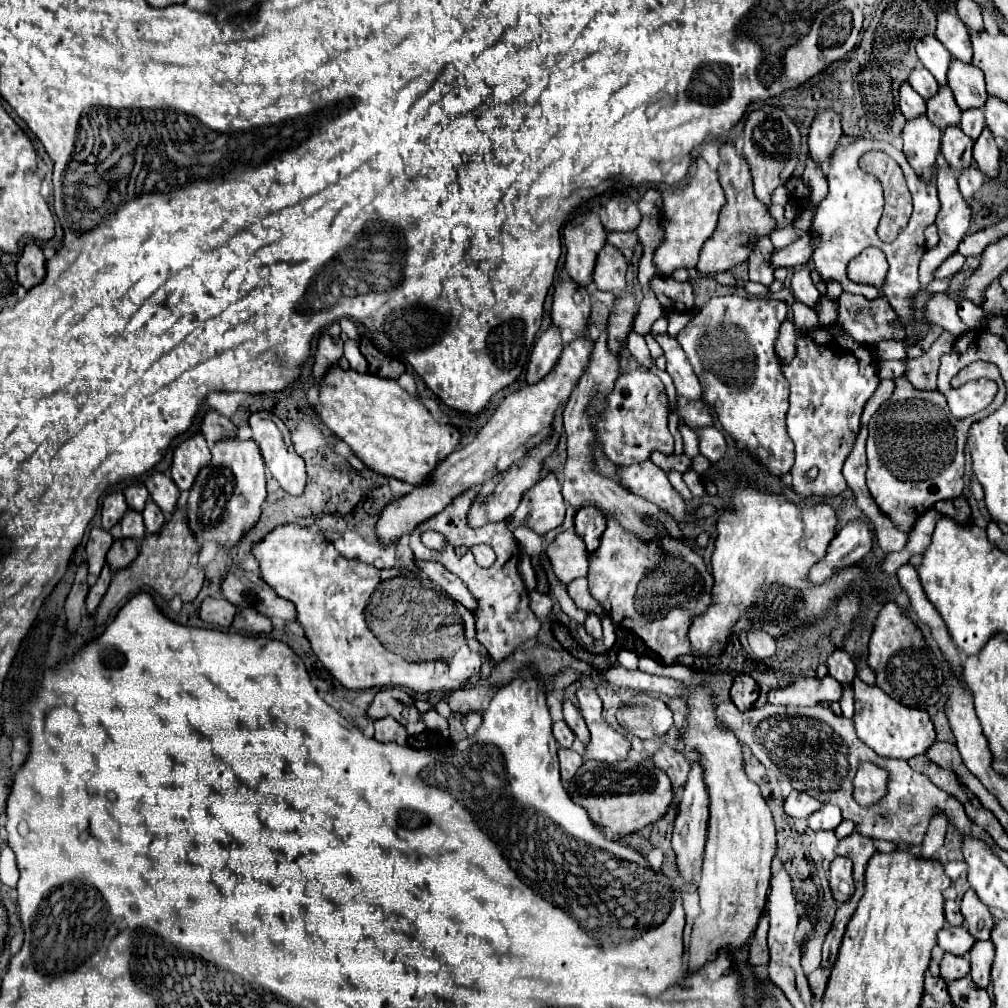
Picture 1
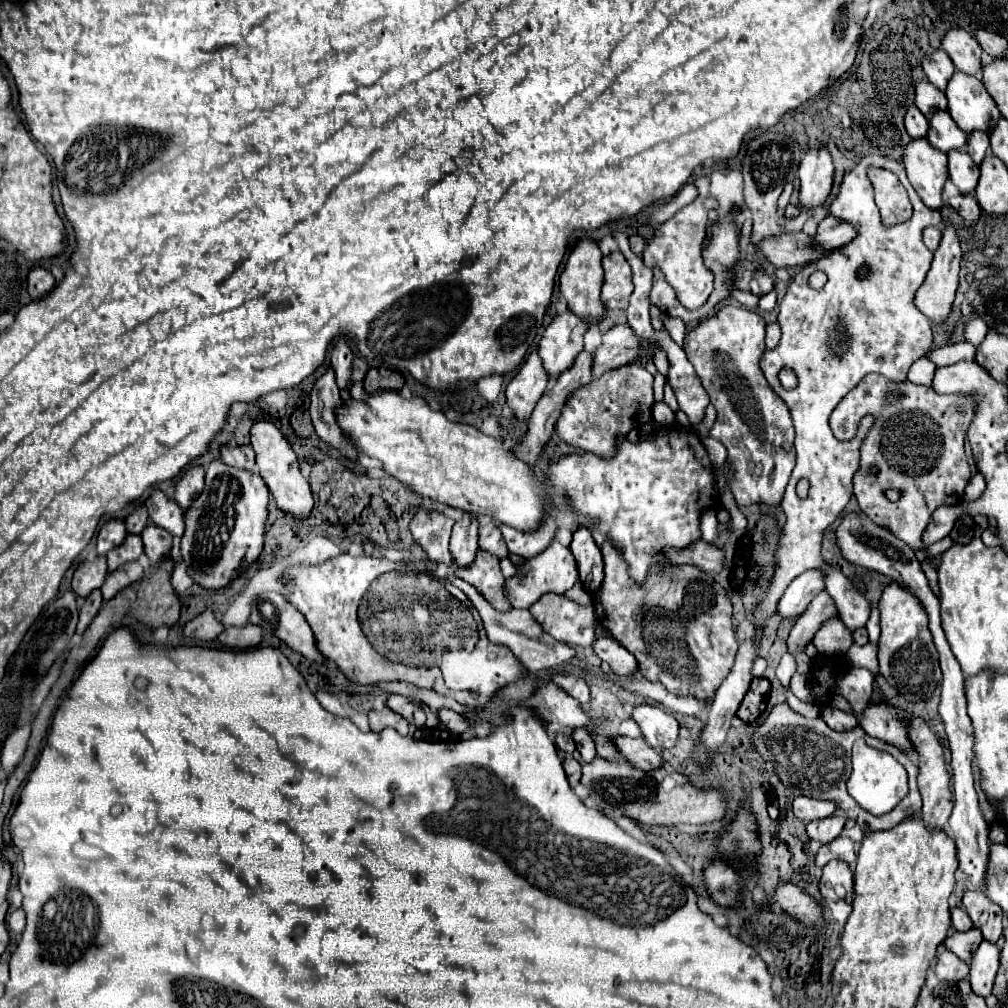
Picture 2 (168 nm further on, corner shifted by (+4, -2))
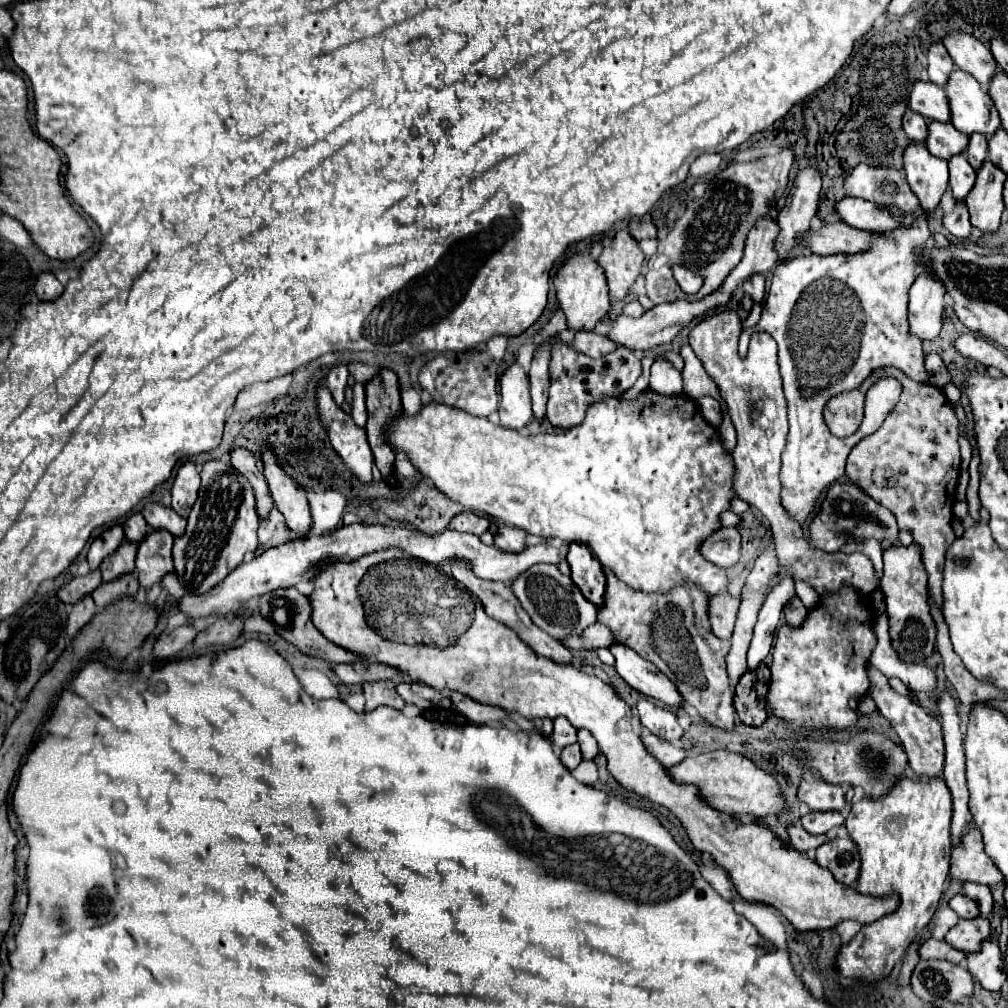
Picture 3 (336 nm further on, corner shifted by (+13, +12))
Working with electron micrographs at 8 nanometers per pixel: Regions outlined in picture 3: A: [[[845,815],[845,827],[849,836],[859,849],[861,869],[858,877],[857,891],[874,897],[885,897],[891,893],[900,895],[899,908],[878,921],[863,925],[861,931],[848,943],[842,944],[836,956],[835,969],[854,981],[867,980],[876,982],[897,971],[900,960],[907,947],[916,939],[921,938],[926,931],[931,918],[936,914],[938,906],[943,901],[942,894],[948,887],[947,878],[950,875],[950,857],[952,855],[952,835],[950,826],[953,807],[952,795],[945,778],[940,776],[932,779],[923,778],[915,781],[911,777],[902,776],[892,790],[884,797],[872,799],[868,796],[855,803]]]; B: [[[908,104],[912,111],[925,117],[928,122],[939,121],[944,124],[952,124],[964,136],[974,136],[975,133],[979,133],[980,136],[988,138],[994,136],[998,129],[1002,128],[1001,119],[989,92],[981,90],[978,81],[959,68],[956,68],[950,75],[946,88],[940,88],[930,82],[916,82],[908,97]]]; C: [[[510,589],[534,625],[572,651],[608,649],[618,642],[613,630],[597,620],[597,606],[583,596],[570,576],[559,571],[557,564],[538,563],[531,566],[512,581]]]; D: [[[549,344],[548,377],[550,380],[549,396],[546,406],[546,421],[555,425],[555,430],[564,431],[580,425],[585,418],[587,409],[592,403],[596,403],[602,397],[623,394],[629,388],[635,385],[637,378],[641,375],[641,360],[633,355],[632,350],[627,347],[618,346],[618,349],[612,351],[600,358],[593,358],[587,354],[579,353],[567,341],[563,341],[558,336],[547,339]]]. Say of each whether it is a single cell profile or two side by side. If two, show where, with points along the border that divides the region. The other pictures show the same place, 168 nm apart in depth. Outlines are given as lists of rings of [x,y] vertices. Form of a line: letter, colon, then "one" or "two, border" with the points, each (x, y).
A: one
B: two, border (945, 88), (950, 108), (951, 123)
C: two, border (597, 621), (587, 626), (582, 633), (572, 635), (562, 641)
D: one

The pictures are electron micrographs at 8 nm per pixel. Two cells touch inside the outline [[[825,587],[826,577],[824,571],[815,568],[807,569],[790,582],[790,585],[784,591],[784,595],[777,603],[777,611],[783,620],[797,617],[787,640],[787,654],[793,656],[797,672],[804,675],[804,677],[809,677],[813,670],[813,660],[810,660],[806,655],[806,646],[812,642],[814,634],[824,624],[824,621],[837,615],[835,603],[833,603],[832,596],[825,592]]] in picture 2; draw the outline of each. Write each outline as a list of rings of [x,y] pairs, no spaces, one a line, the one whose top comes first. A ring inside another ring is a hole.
[[[807,569],[790,582],[777,603],[777,611],[783,620],[794,618],[808,608],[808,604],[825,592],[826,577],[821,569]]]
[[[823,592],[816,595],[808,604],[808,608],[795,620],[787,640],[787,654],[795,659],[797,672],[800,675],[809,677],[812,674],[813,660],[806,655],[806,646],[812,642],[814,634],[824,621],[835,615],[837,615],[837,609],[832,596]]]

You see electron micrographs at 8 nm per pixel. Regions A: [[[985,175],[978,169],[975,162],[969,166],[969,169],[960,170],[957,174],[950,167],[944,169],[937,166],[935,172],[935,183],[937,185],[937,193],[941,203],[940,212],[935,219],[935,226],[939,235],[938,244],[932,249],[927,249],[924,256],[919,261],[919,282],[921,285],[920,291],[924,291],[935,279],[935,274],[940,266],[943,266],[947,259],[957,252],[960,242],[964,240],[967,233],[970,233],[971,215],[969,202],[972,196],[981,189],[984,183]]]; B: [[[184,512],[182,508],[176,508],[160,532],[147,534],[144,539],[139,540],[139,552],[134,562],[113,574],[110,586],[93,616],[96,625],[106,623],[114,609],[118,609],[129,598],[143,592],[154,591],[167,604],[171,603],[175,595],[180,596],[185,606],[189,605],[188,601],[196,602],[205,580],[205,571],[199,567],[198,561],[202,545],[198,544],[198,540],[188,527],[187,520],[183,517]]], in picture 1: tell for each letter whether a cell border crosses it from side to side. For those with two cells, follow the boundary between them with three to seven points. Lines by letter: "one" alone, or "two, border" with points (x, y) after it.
A: two, border (957, 174), (957, 188), (961, 196), (968, 202)
B: one

